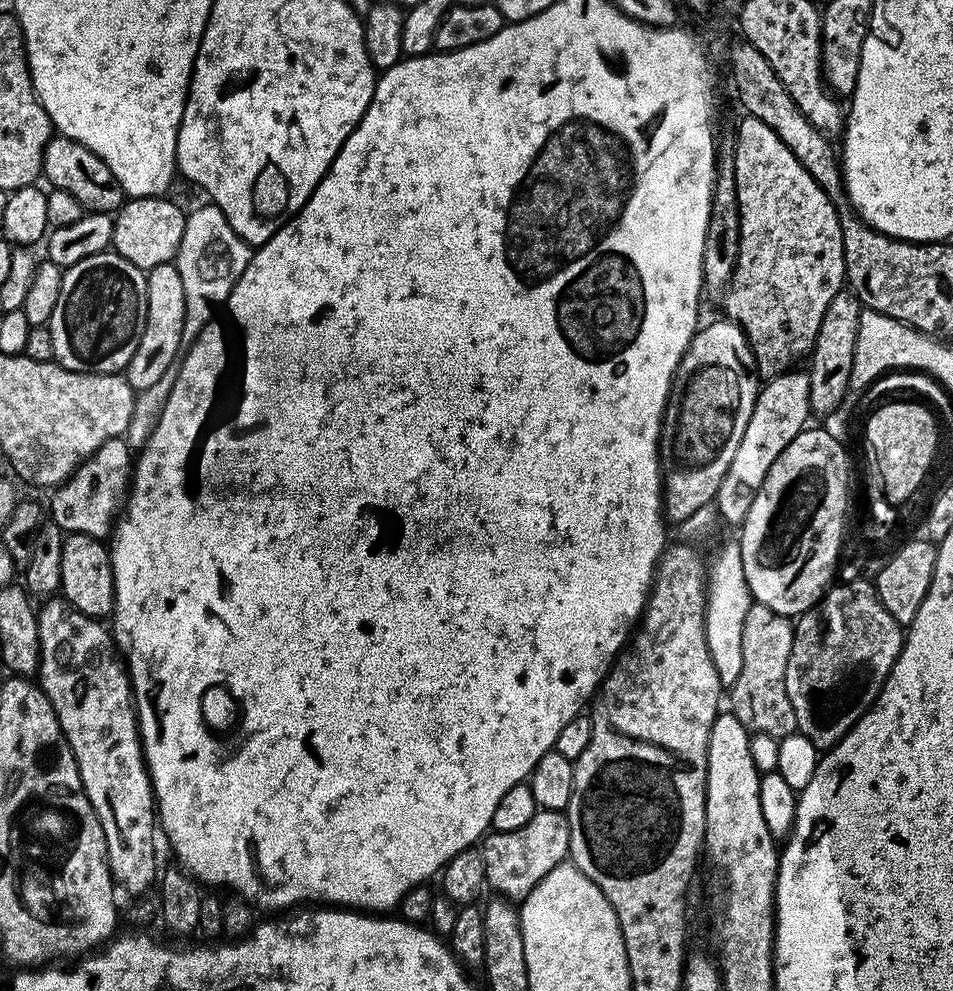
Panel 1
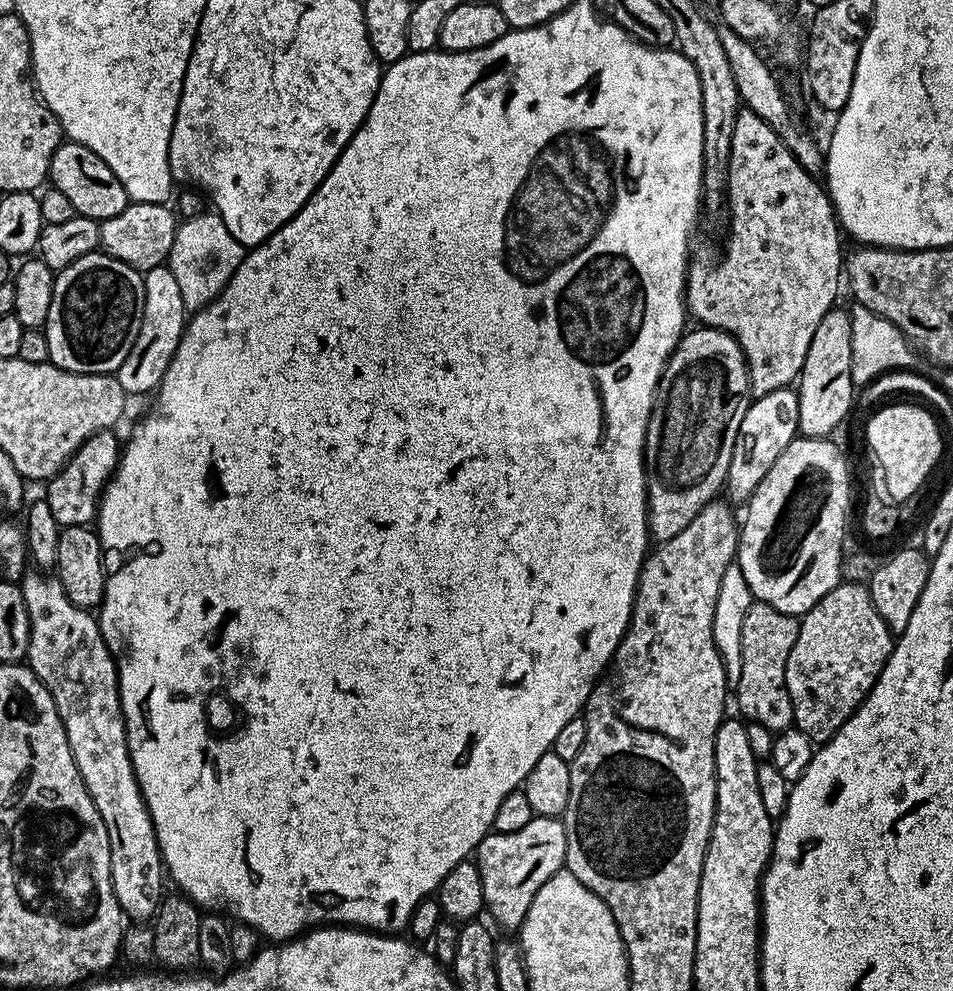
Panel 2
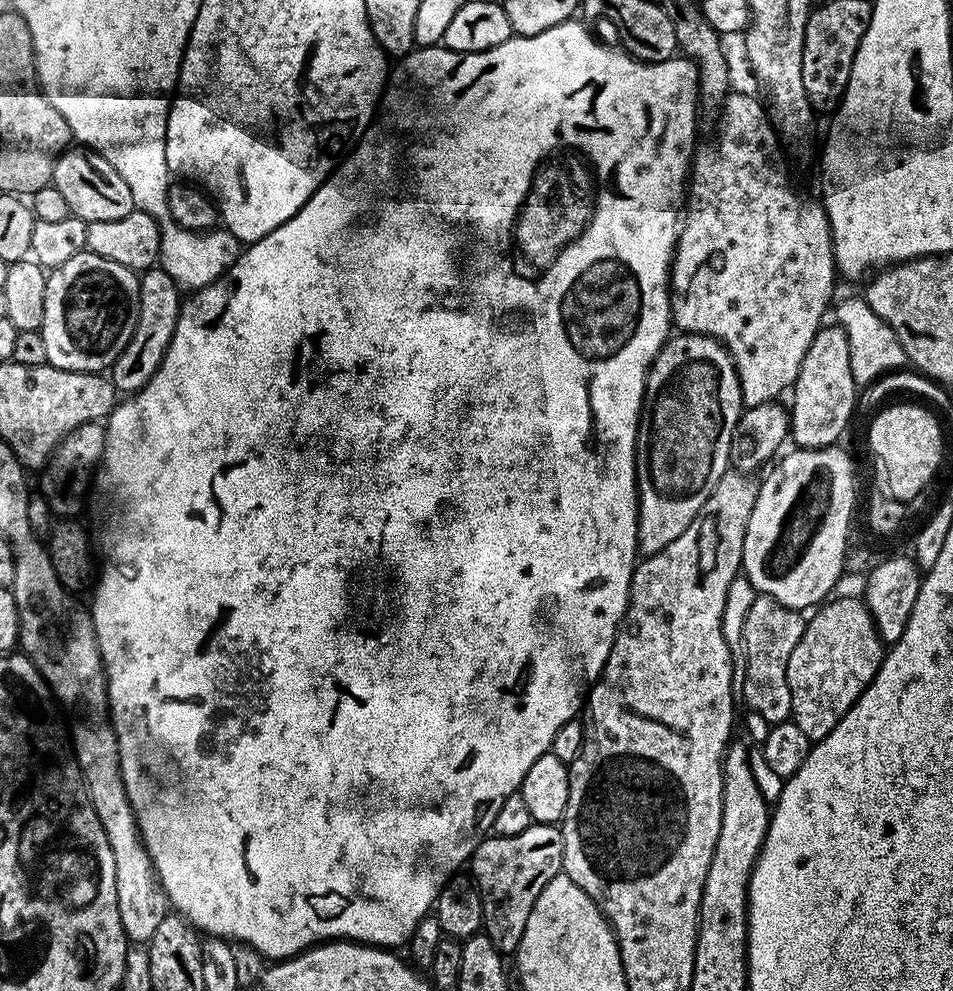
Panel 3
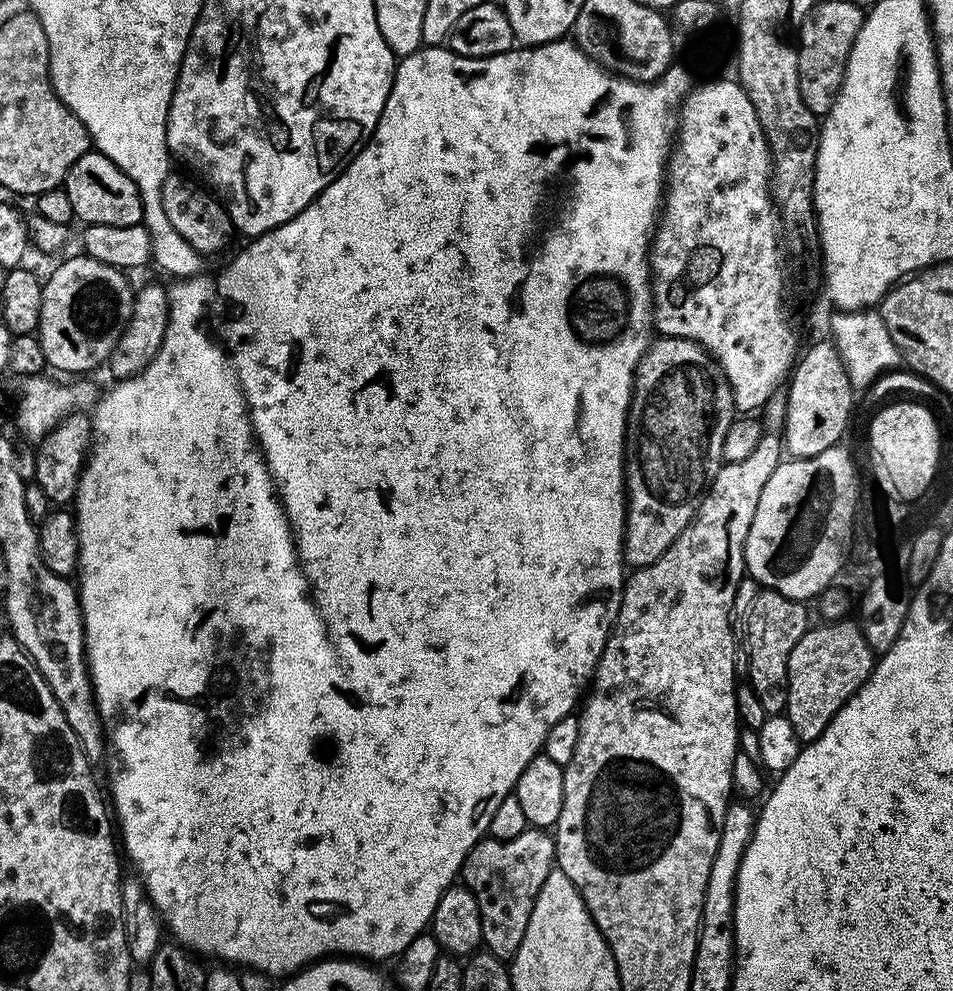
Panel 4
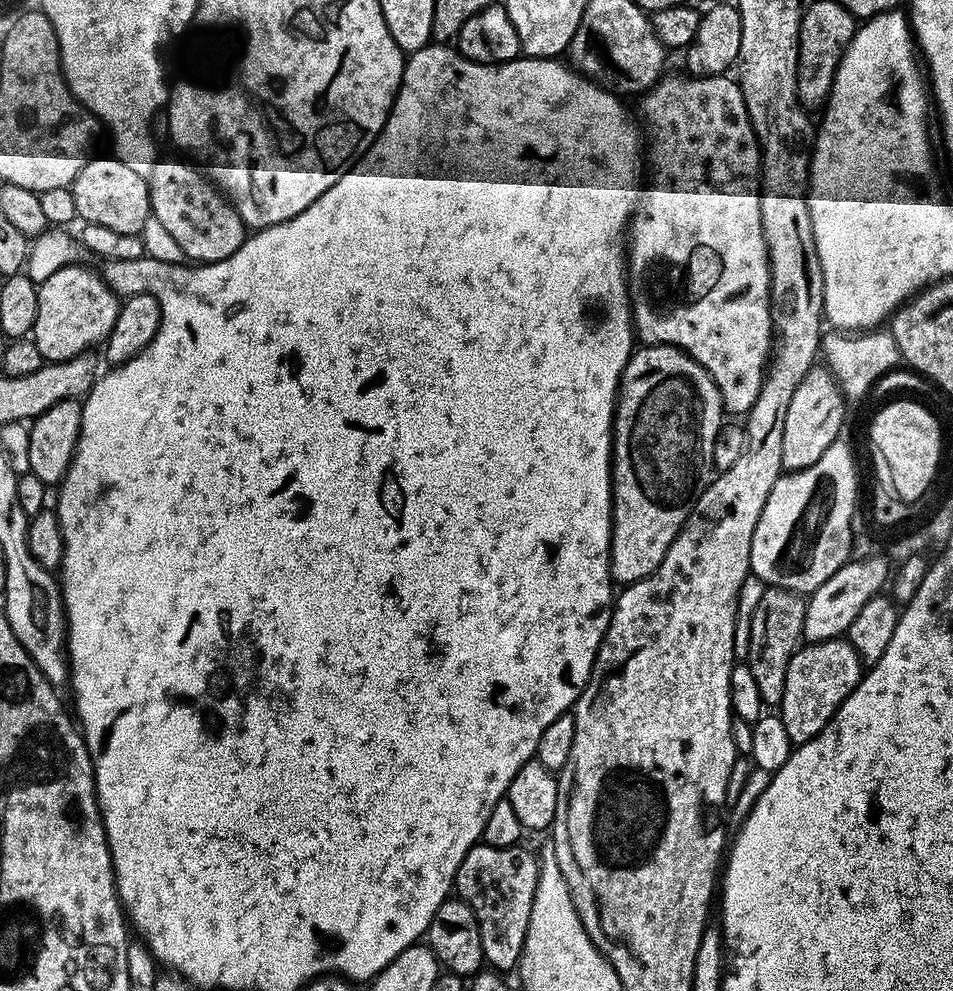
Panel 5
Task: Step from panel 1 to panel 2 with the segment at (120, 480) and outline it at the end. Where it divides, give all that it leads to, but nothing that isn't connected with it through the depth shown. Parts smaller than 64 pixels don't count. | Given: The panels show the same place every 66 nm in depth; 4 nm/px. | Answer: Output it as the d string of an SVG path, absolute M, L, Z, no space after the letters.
M112 430L95 432L87 442L64 464L64 469L57 476L47 481L46 499L50 506L50 514L60 523L61 528L70 526L91 525L96 513L100 511L100 496L108 481L112 479L116 464L120 461L122 440Z

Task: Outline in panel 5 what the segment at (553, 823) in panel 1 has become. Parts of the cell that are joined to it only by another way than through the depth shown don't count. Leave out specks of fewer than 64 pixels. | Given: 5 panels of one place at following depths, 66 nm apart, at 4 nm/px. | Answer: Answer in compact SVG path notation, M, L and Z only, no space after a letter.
M477 842L466 858L462 858L462 866L458 866L455 895L474 910L482 934L485 961L501 974L508 974L520 963L539 873L537 853L527 852L524 846L499 848L483 842Z

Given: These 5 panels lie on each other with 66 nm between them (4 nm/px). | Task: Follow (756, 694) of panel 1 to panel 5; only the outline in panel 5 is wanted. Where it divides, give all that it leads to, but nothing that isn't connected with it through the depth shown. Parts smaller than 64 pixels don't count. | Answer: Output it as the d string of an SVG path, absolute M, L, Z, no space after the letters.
M768 586L762 594L762 602L758 602L758 610L754 610L746 663L754 674L758 694L764 699L765 705L779 706L782 702L782 690L786 690L786 670L790 666L790 658L801 647L807 609L808 605L801 593L791 592L789 588Z

